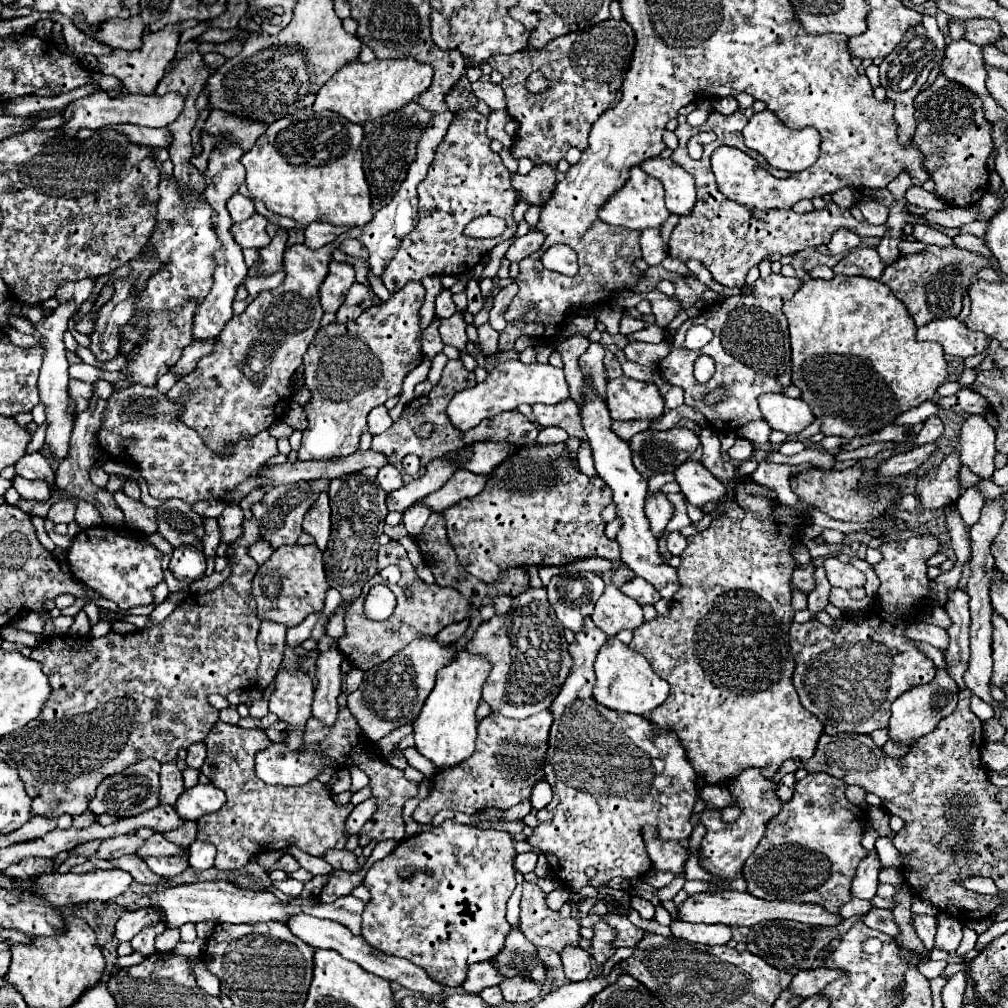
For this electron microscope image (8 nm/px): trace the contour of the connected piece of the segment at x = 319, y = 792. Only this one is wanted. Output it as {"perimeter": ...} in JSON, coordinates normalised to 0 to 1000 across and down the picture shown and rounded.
{"perimeter":[[[216,714],[202,736],[206,750],[198,766],[224,788],[224,798],[216,806],[194,813],[196,833],[214,839],[214,861],[236,863],[256,847],[284,843],[288,839],[296,839],[310,849],[319,849],[325,841],[343,839],[345,827],[341,821],[351,802],[349,796],[333,798],[329,786],[315,774],[300,780],[268,780],[254,770],[252,748],[266,738],[262,724],[244,724]]]}

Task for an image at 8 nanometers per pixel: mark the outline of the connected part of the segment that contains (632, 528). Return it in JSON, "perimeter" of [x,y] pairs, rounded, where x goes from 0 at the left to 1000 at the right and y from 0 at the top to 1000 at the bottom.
{"perimeter":[[[583,373],[579,375],[579,391],[577,391],[577,399],[575,399],[573,405],[575,405],[577,423],[581,427],[581,435],[585,438],[587,450],[589,450],[591,468],[607,484],[609,498],[611,498],[611,504],[613,504],[613,512],[619,518],[613,532],[611,532],[611,536],[617,544],[617,556],[619,556],[621,562],[625,562],[631,567],[631,571],[637,571],[639,575],[643,575],[659,593],[667,593],[669,587],[673,587],[673,583],[675,583],[675,575],[673,575],[671,563],[665,562],[657,554],[657,550],[653,546],[653,536],[645,528],[645,520],[643,520],[643,514],[639,510],[639,494],[641,494],[641,488],[643,488],[643,480],[637,476],[635,468],[627,460],[627,448],[625,448],[623,438],[615,437],[605,427],[607,415],[603,411],[601,397],[597,393],[593,393],[593,389],[589,389],[587,377]]]}

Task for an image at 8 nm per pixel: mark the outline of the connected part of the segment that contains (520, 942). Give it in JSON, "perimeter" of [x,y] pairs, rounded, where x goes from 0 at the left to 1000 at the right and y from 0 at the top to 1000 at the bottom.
{"perimeter":[[[514,921],[506,923],[506,927],[502,931],[502,938],[490,950],[490,956],[496,960],[496,964],[502,970],[508,970],[508,968],[526,968],[526,970],[534,972],[536,976],[540,974],[542,958],[534,952],[530,937],[526,937],[522,933],[522,929]]]}

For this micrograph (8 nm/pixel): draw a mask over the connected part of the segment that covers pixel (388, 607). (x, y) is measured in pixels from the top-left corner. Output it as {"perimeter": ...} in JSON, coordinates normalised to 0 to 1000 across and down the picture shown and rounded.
{"perimeter":[[[373,579],[367,583],[361,595],[361,609],[367,615],[383,615],[393,601],[393,593],[383,579]]]}

